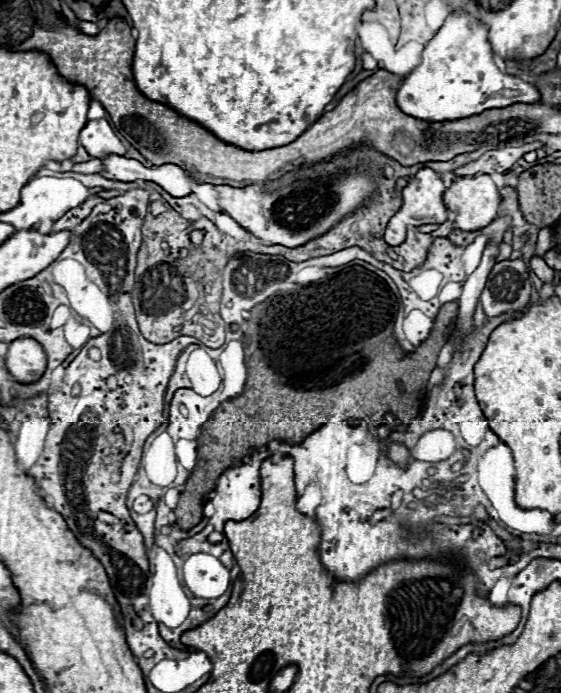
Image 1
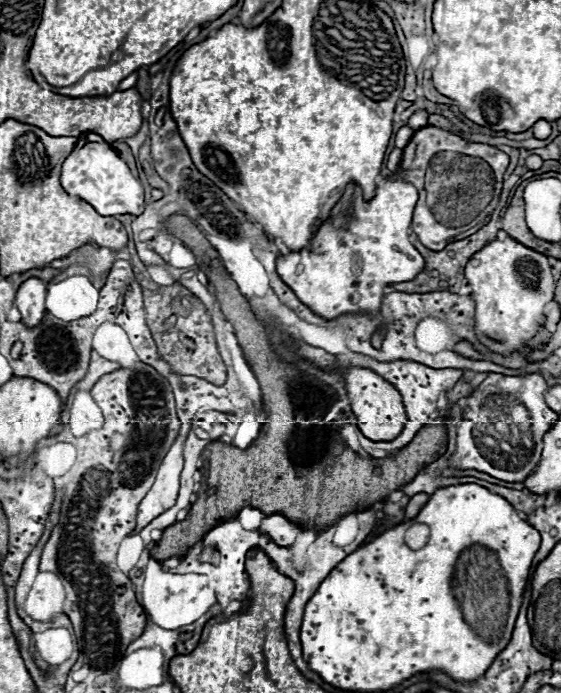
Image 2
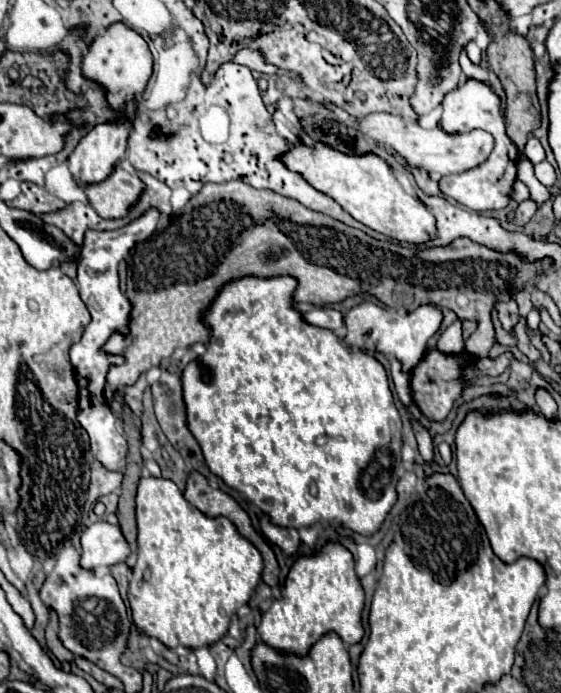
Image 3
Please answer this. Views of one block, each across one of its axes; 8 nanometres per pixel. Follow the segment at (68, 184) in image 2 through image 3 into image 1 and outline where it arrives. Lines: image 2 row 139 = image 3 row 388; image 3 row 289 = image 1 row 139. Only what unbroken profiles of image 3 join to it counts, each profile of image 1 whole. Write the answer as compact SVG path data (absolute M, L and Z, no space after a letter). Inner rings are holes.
M106 118L86 122L86 126L80 130L78 140L92 158L102 158L106 154L120 154L120 156L126 154L124 144L120 142L120 138L116 136Z

